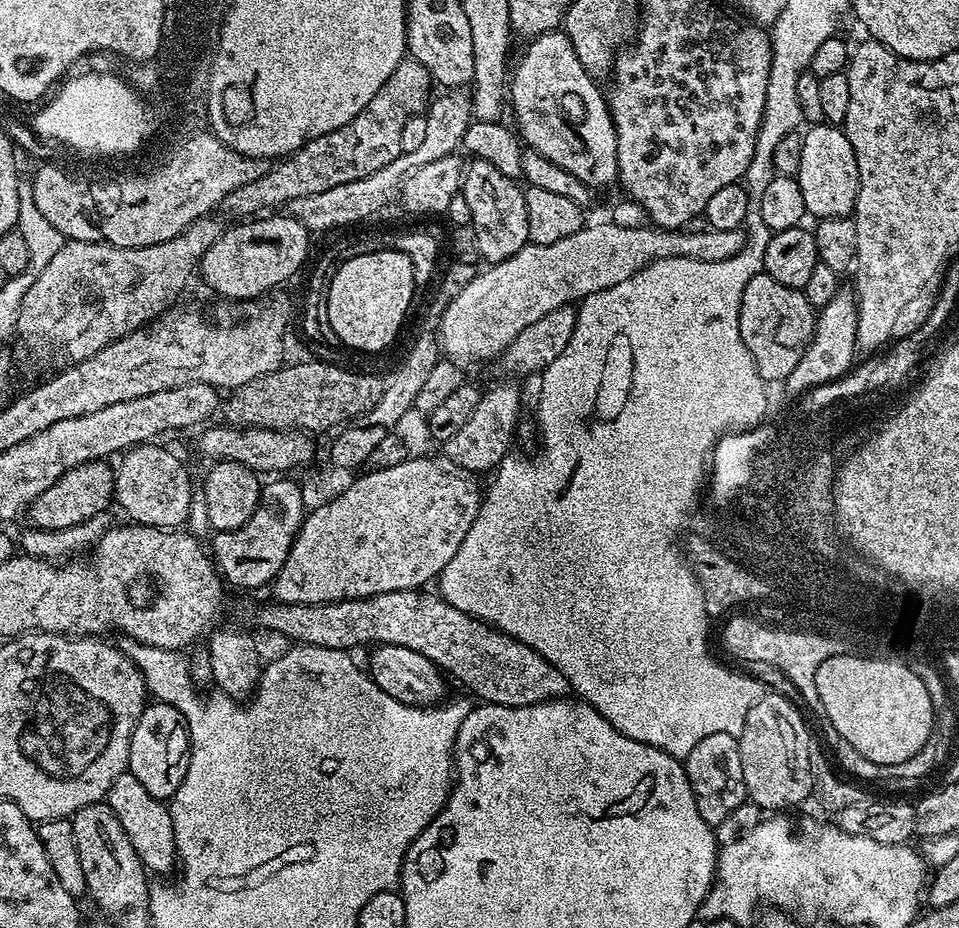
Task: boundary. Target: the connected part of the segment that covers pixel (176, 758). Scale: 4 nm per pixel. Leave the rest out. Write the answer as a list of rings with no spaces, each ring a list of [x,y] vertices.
[[[152,702],[145,707],[144,713],[136,719],[136,725],[132,731],[132,737],[130,738],[130,750],[128,751],[128,767],[127,771],[134,774],[134,778],[138,778],[138,782],[142,782],[142,786],[146,786],[146,790],[150,790],[150,794],[156,800],[162,800],[165,802],[171,801],[173,794],[178,790],[178,786],[184,780],[186,774],[186,766],[188,765],[188,723],[184,721],[184,715],[180,713],[174,706],[169,704],[161,704],[159,702]]]

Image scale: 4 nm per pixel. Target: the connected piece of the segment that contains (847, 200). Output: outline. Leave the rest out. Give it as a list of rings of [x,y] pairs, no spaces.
[[[819,122],[809,132],[803,133],[802,166],[796,175],[802,186],[804,211],[816,220],[852,216],[858,198],[858,162],[850,138],[846,138],[843,127]]]

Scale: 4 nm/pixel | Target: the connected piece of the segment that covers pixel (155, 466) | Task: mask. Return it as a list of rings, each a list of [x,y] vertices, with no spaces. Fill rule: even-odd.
[[[138,444],[119,457],[114,500],[117,505],[120,503],[129,521],[145,524],[148,528],[176,530],[187,521],[194,487],[183,462],[170,449],[159,448],[158,444]]]

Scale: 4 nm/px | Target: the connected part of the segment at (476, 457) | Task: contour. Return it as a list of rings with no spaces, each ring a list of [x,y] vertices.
[[[504,383],[508,384],[498,384],[489,392],[485,391],[462,428],[452,438],[443,441],[443,455],[455,467],[473,474],[491,473],[499,468],[502,458],[513,451],[512,439],[516,436],[516,423],[520,420],[520,392],[512,385],[515,383]]]

